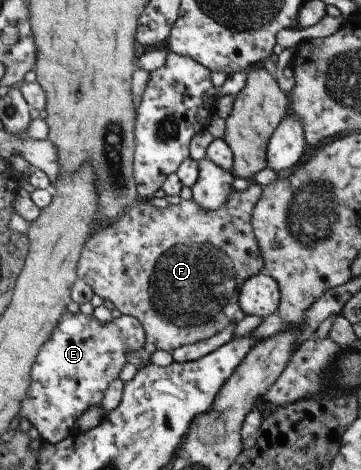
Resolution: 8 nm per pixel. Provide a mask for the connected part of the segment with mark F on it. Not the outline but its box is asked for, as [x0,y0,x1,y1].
[75,181,263,369]

